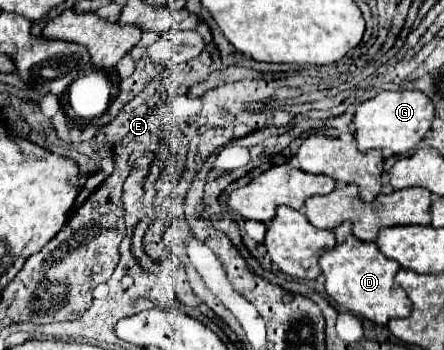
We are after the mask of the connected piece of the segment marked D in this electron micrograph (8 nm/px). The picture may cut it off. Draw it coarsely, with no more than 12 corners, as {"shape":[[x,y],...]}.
{"shape":[[334,229],[319,266],[341,310],[379,326],[411,314],[399,262]]}

